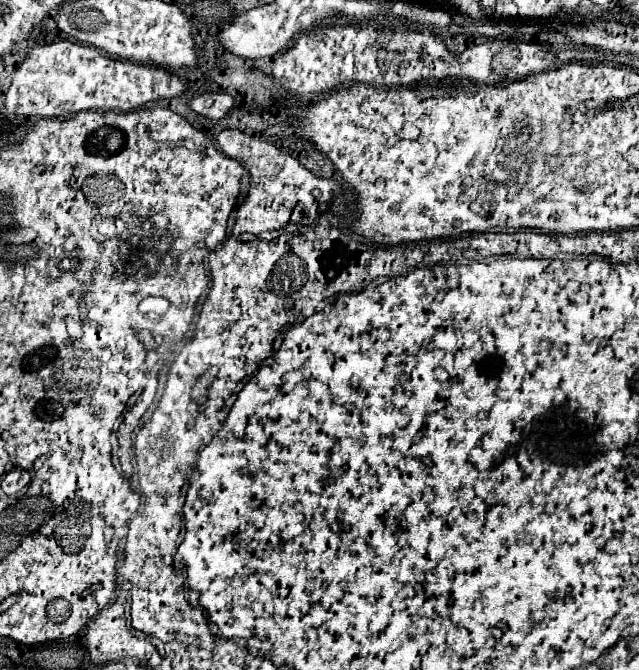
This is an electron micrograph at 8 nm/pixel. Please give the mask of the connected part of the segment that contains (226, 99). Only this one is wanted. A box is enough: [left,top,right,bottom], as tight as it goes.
[191,91,233,120]

